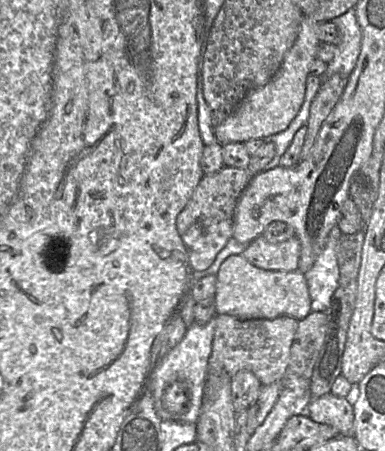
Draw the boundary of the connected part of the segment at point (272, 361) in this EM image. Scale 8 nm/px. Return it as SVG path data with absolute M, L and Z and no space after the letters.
M228 314L215 315L215 330L212 342L212 351L208 359L207 375L203 397L205 400L214 400L221 387L223 378L218 375L227 374L232 377L241 370L249 370L259 379L262 385L280 382L287 370L291 346L295 338L299 321L290 316L280 316L274 319L240 320Z

